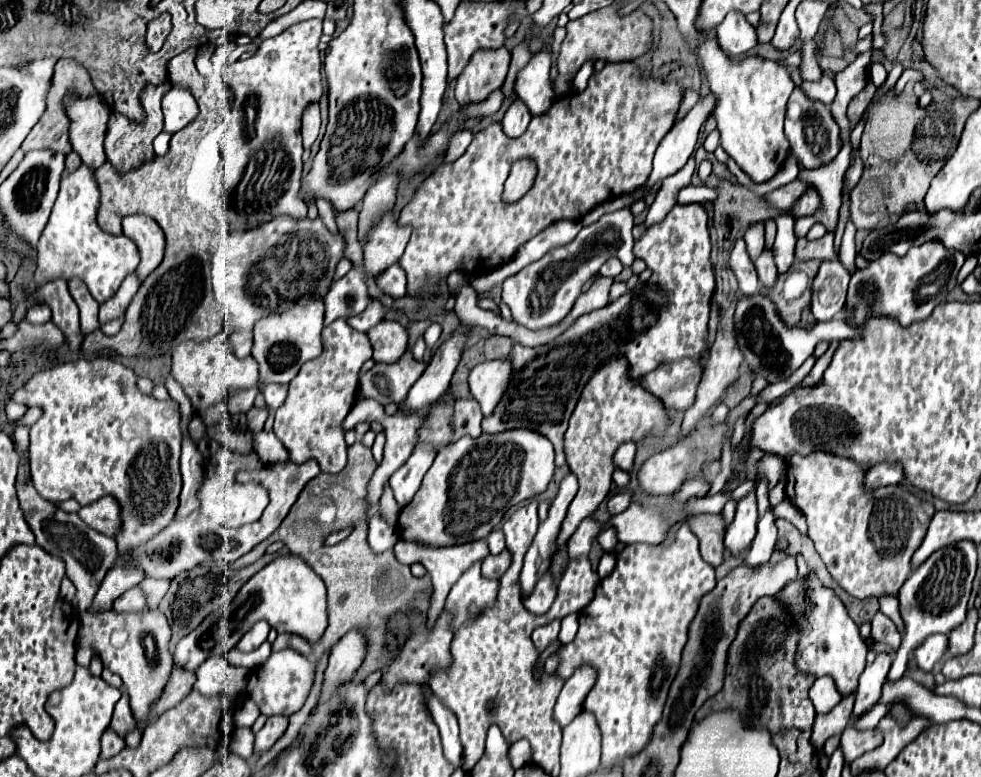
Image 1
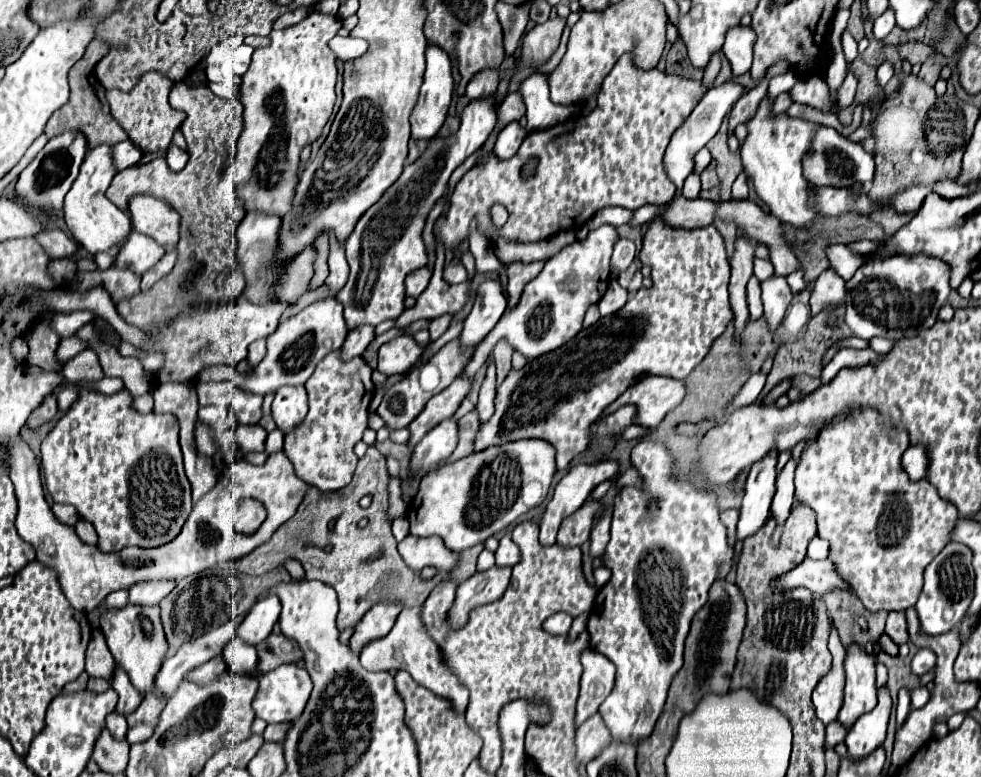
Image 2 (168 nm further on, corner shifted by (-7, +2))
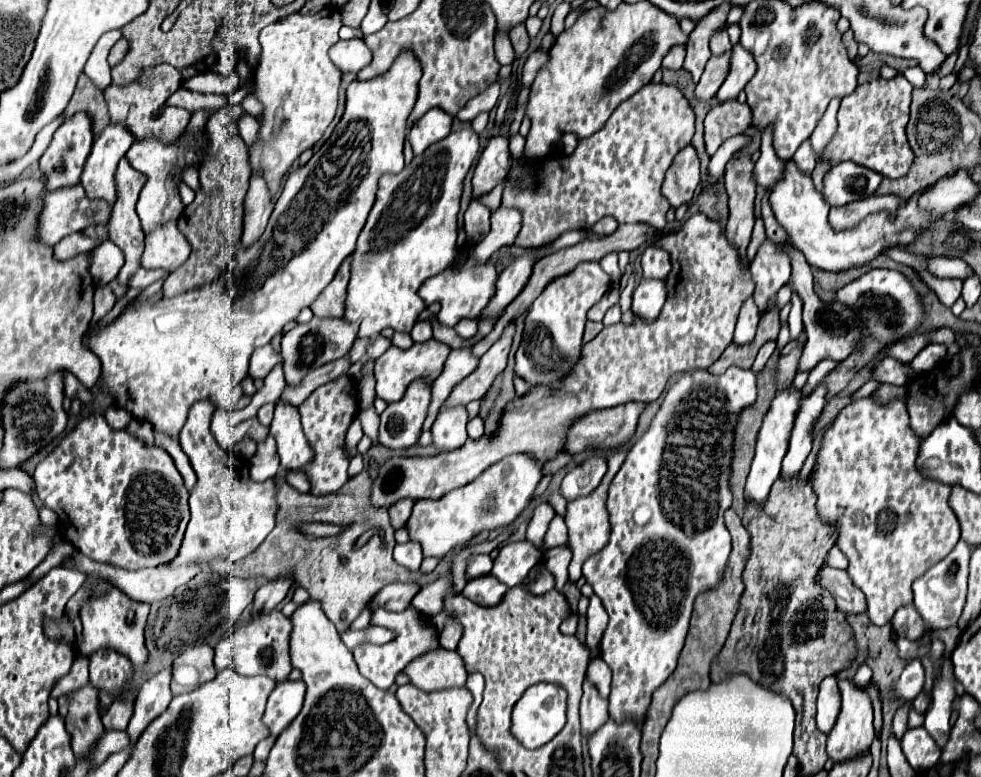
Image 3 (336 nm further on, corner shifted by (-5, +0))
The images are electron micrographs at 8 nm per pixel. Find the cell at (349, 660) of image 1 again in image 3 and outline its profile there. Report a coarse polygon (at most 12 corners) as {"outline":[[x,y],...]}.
{"outline":[[416,583],[386,585],[370,603],[404,611],[420,591]]}

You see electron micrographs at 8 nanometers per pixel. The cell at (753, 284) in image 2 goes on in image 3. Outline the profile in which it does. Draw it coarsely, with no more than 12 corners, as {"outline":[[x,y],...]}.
{"outline":[[754,299],[740,309],[734,345],[750,343],[760,321]]}

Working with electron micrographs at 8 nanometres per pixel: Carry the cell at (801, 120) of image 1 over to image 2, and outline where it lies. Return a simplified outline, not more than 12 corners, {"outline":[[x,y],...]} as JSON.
{"outline":[[818,125],[802,159],[814,185],[850,187],[874,177],[874,157]]}

